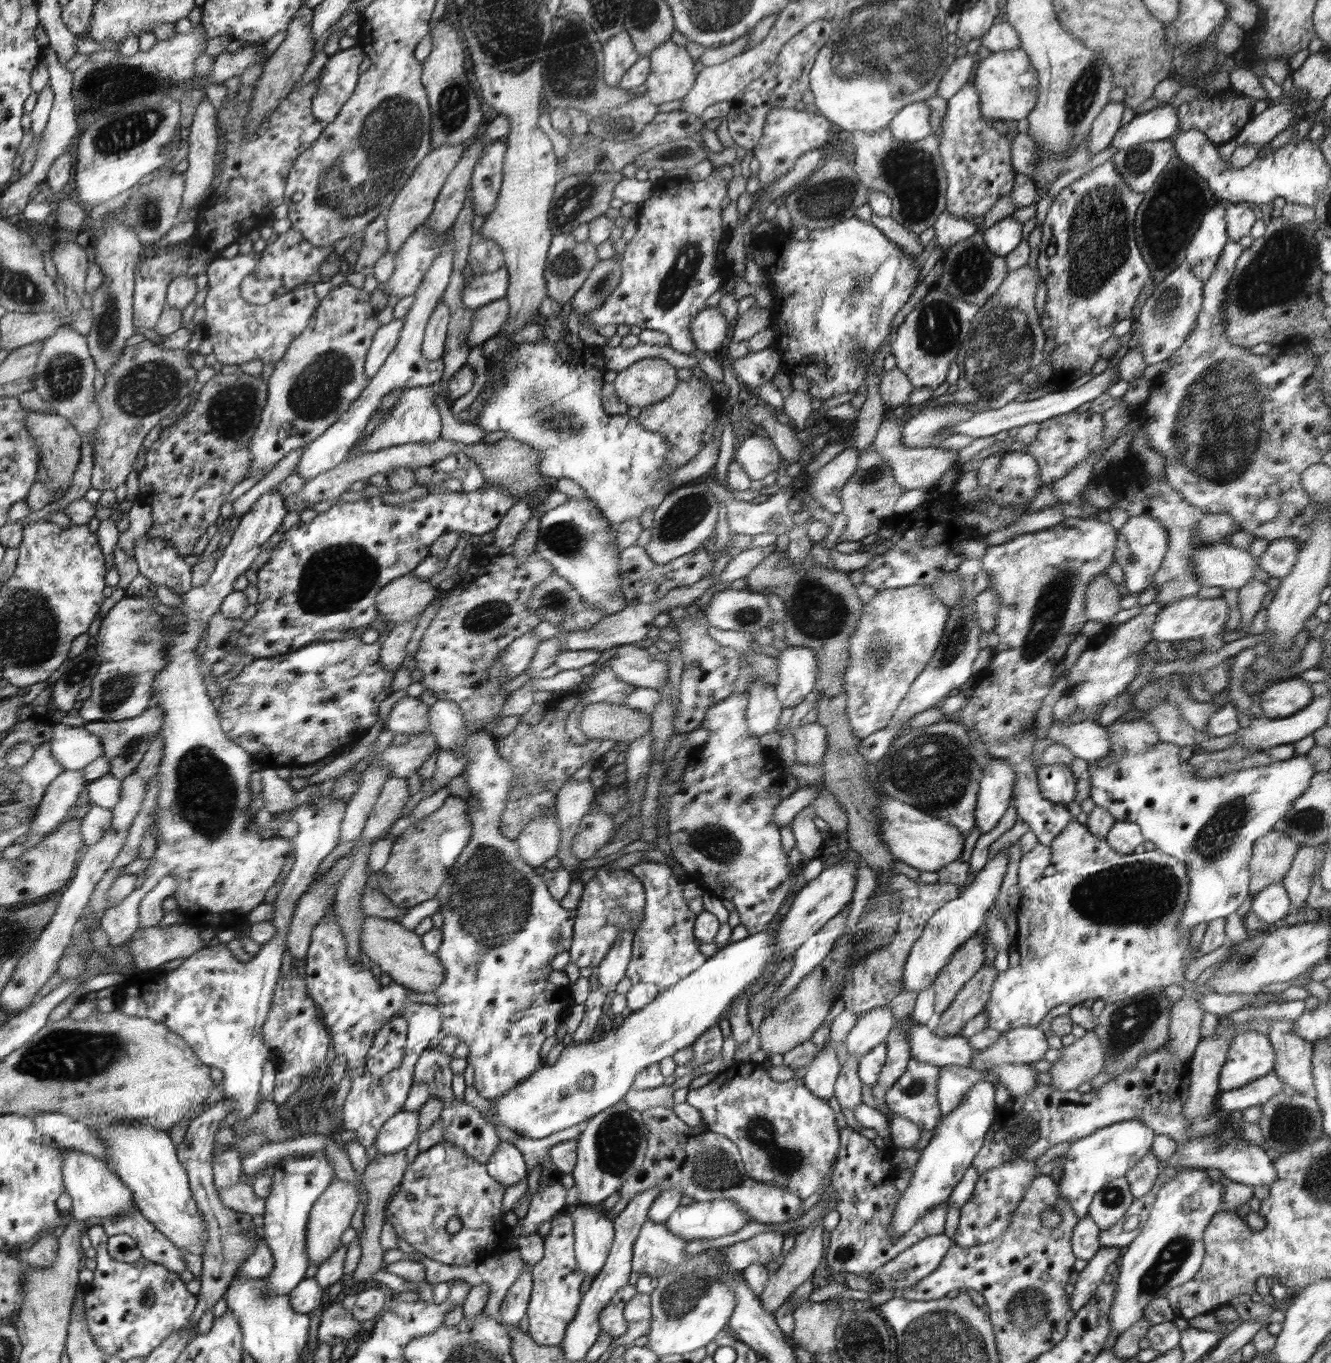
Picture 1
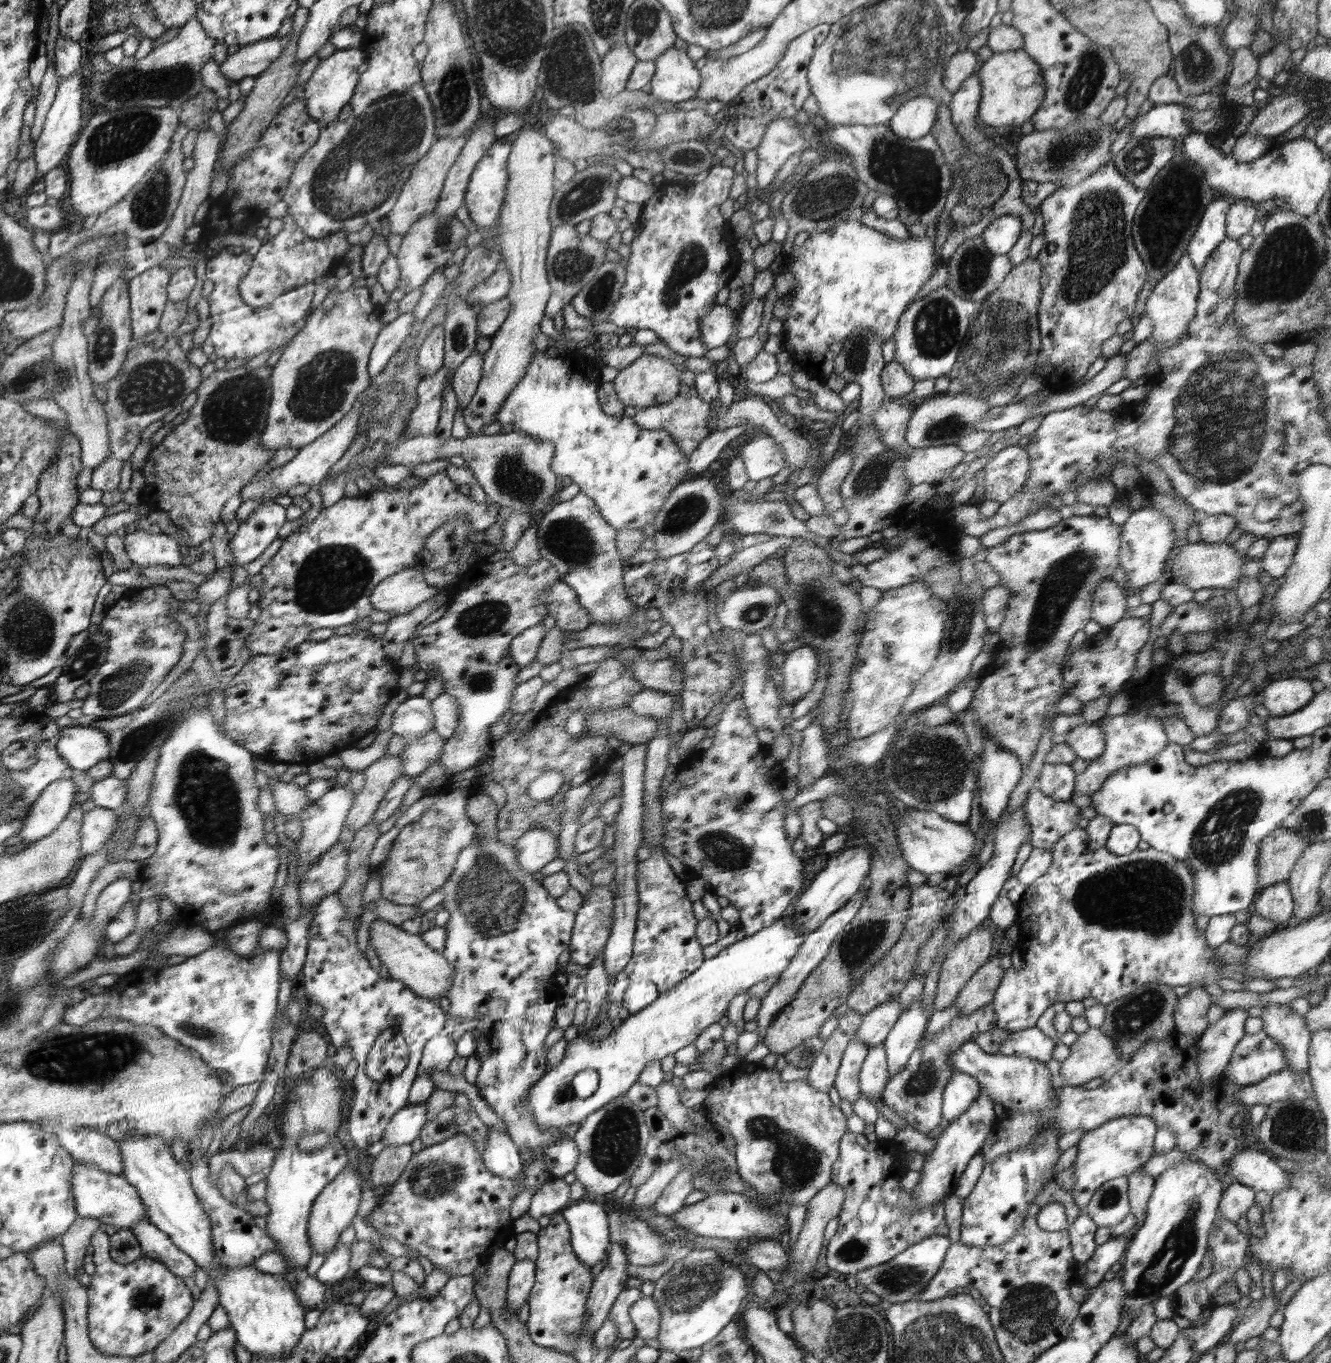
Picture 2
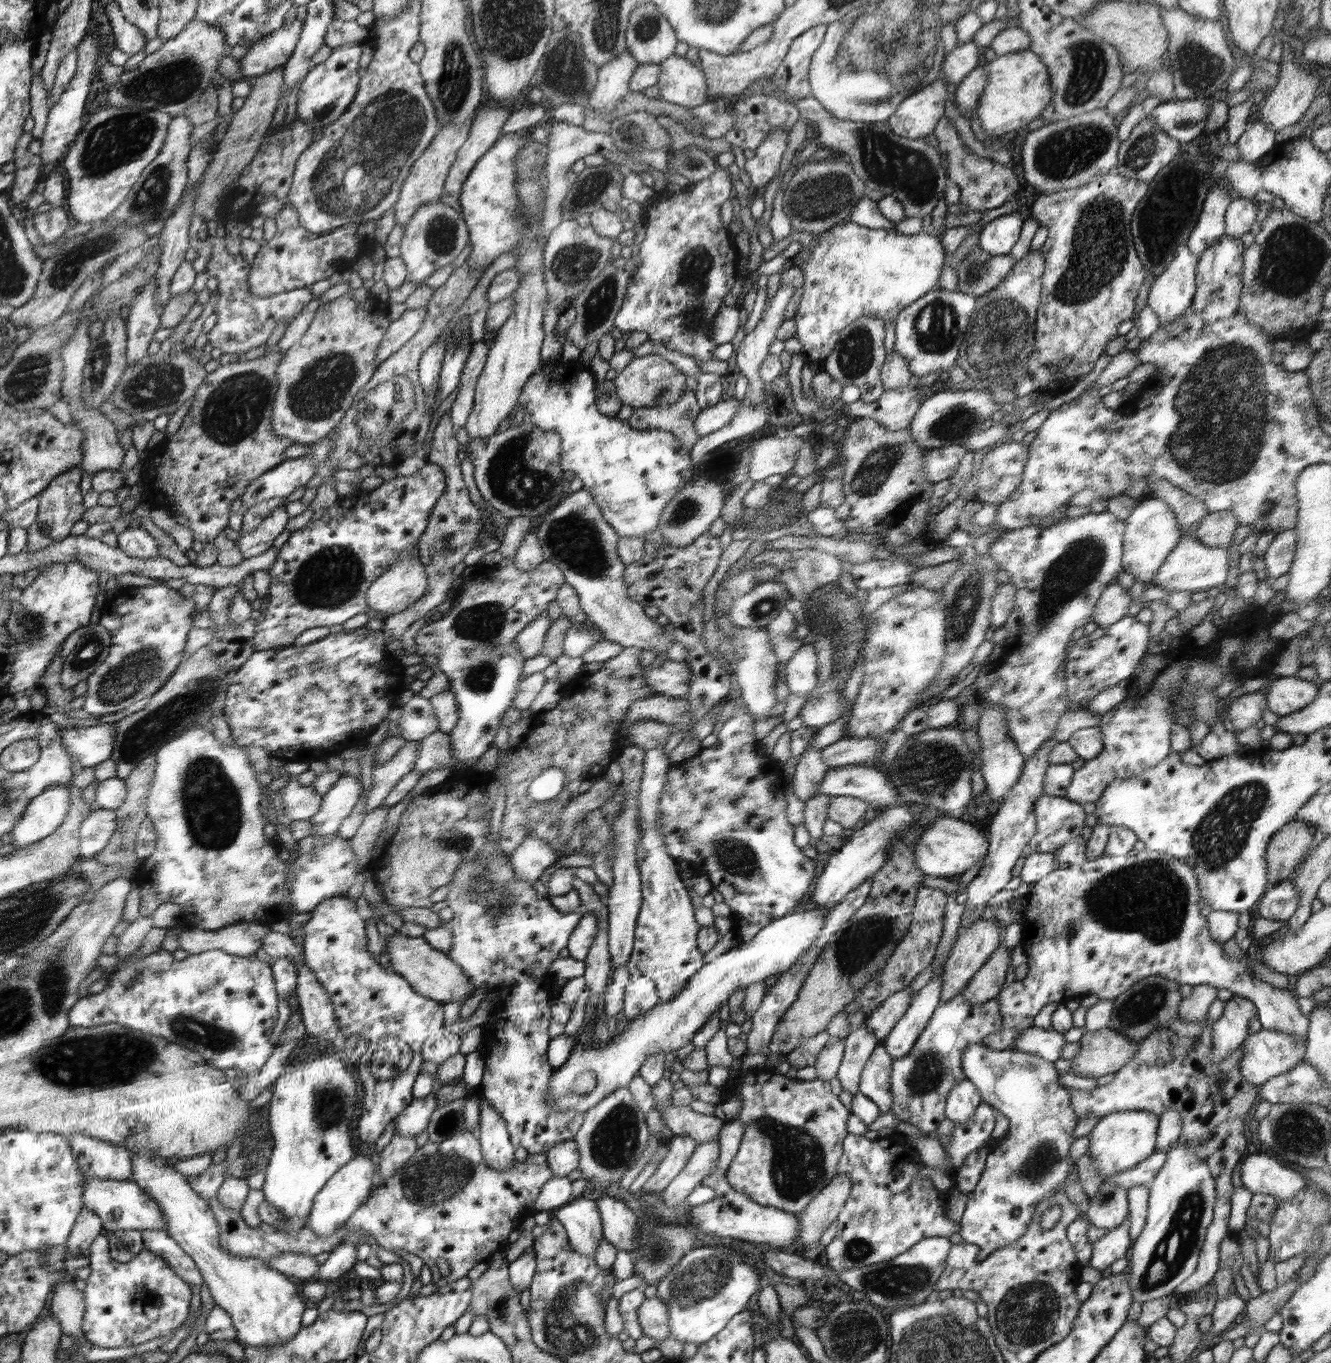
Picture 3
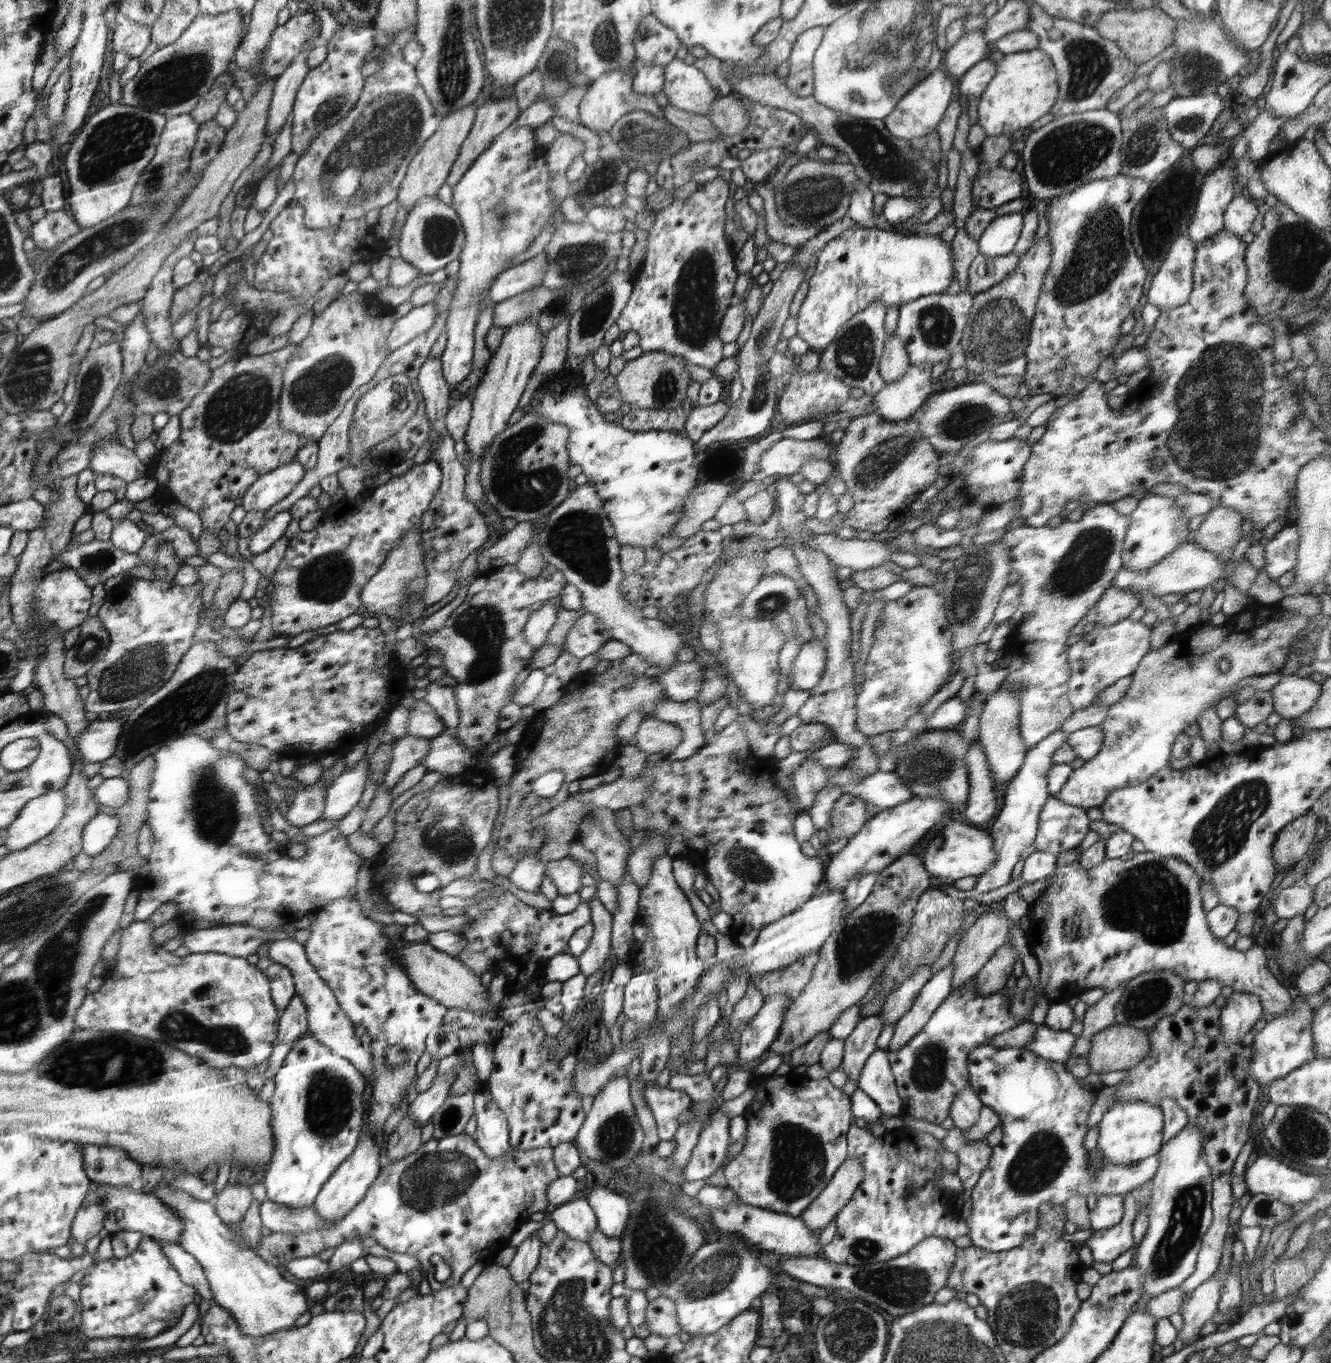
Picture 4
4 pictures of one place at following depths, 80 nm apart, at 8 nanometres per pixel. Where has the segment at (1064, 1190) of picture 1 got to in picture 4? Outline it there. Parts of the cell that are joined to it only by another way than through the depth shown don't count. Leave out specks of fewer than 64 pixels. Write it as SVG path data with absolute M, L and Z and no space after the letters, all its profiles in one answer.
M1122 1102L1109 1108L1098 1124L1100 1132L1097 1146L1103 1154L1103 1163L1124 1166L1158 1155L1163 1145L1163 1111L1163 1107L1144 1102Z

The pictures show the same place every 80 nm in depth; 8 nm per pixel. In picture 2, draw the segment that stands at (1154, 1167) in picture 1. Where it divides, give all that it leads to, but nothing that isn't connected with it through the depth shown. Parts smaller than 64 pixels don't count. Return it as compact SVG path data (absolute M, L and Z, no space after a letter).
M1144 1166L1136 1173L1127 1176L1127 1195L1131 1212L1136 1217L1137 1223L1133 1229L1134 1234L1145 1220L1145 1208L1153 1191L1155 1178L1144 1171Z

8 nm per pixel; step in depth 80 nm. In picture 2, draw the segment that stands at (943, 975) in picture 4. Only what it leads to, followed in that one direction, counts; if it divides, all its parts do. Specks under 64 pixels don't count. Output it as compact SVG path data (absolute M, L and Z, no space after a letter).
M921 1000L912 1001L883 1041L888 1064L888 1080L902 1070L918 1048L929 1021Z

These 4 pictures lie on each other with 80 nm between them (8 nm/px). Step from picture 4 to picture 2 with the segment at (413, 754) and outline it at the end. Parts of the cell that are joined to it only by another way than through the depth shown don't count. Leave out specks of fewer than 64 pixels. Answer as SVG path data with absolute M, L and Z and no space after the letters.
M384 756L362 771L365 778L365 785L362 788L362 791L355 795L355 803L349 810L346 823L344 824L346 830L351 830L353 833L356 833L360 832L364 826L370 824L372 819L374 819L376 810L378 810L380 801L384 798L387 790L394 784L394 781L397 778L400 778L403 775L403 764L401 762L403 762L402 757Z

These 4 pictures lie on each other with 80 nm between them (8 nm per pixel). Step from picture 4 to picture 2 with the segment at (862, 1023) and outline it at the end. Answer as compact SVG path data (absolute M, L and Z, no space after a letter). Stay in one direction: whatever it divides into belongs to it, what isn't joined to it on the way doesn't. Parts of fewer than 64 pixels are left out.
M851 1040L844 1052L841 1066L833 1085L840 1098L851 1104L854 1104L862 1096L860 1093L859 1075L866 1055L868 1055L868 1050L869 1048L864 1042Z

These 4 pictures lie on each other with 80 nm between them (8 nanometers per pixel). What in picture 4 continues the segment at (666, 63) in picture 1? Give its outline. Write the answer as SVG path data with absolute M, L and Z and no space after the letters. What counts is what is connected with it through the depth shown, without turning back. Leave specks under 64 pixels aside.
M678 58L664 66L662 91L671 106L704 117L709 117L710 105L719 97L702 71Z

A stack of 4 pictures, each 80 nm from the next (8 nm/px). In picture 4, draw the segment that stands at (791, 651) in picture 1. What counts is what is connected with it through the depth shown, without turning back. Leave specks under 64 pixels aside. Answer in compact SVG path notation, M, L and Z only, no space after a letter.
M812 638L801 646L801 649L791 665L790 689L813 689L825 672L827 650L818 638Z

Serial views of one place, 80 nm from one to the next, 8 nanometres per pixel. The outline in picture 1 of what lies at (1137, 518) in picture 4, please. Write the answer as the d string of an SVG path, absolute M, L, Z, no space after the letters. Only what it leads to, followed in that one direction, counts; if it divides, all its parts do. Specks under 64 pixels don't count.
M1148 512L1138 516L1131 516L1119 528L1116 540L1114 560L1124 572L1124 586L1131 594L1144 593L1154 583L1154 576L1162 566L1166 550L1168 549L1168 532L1166 525Z

